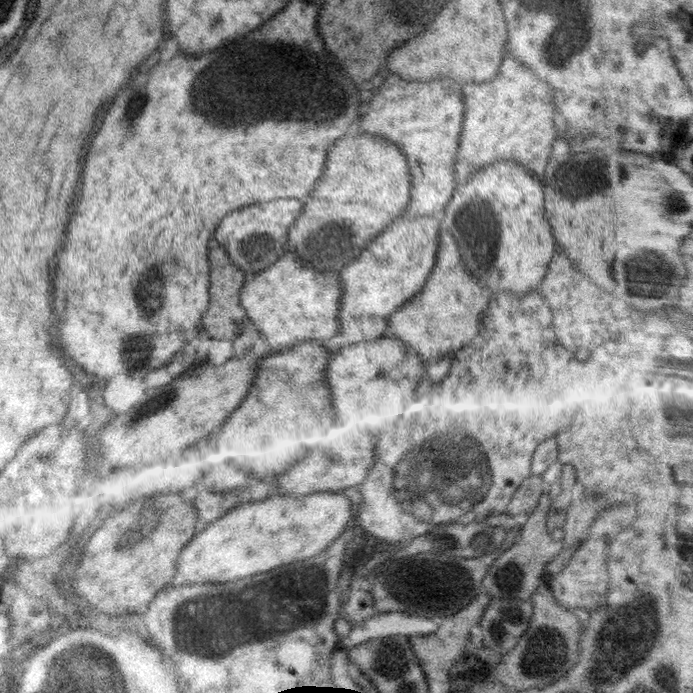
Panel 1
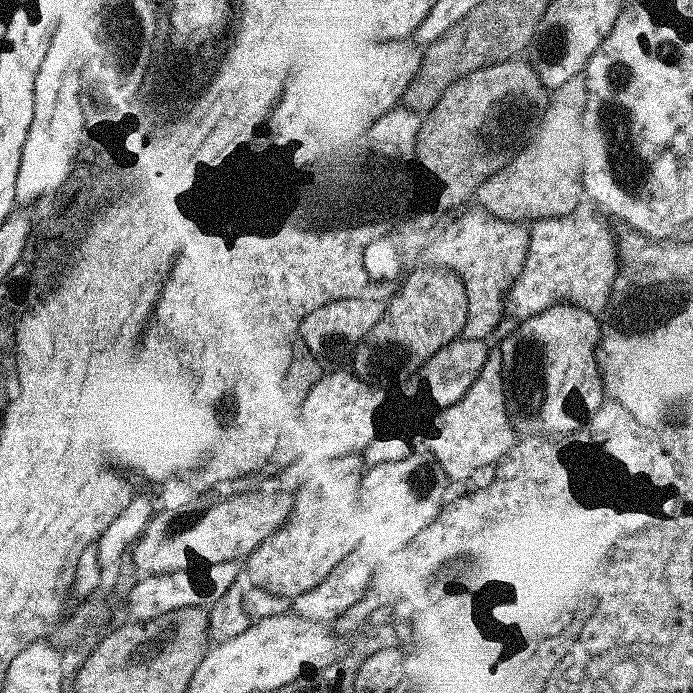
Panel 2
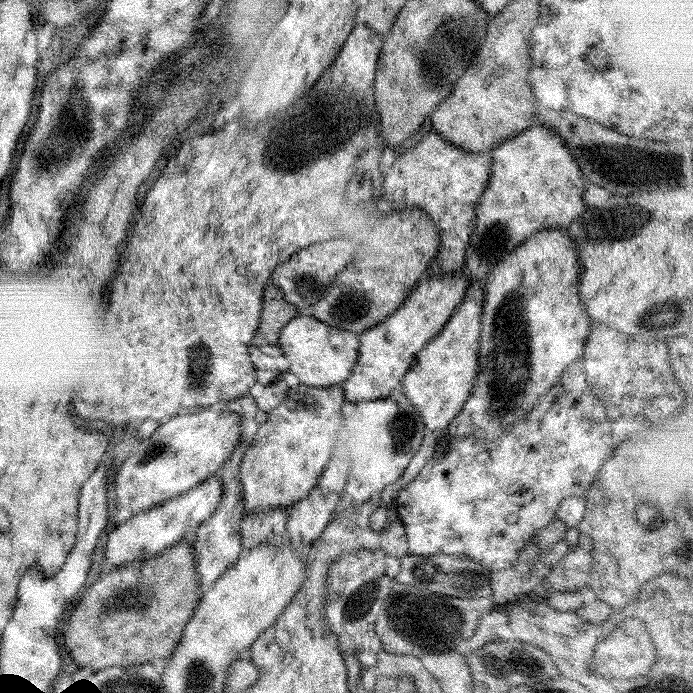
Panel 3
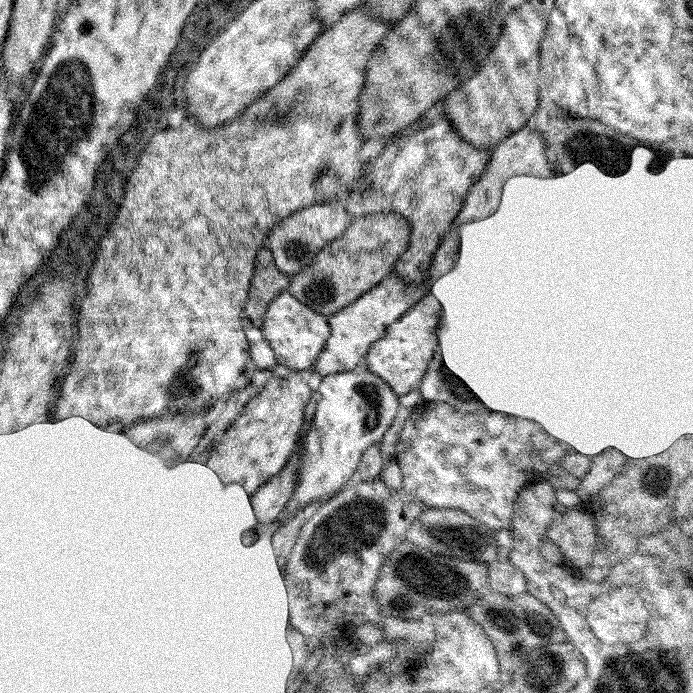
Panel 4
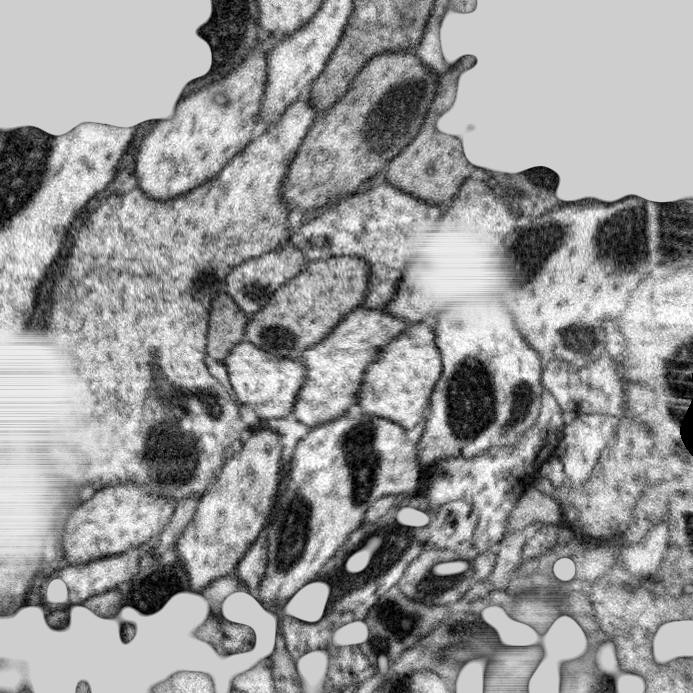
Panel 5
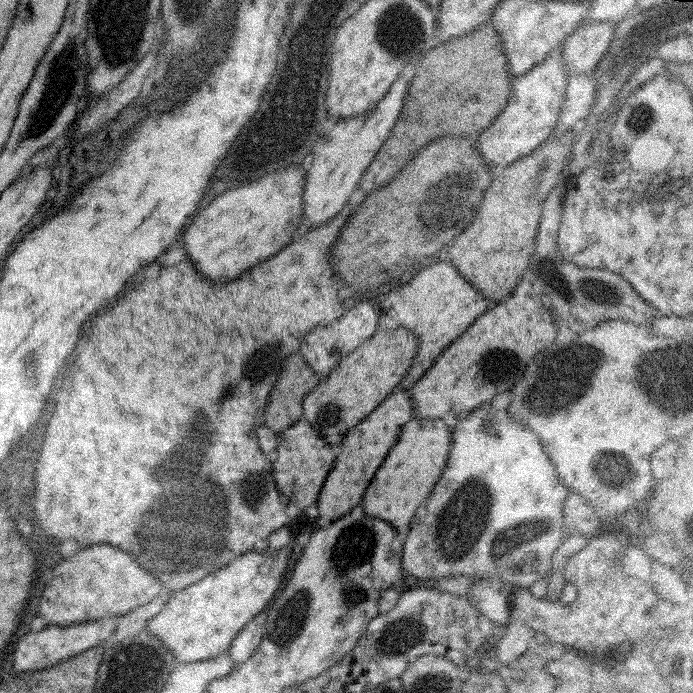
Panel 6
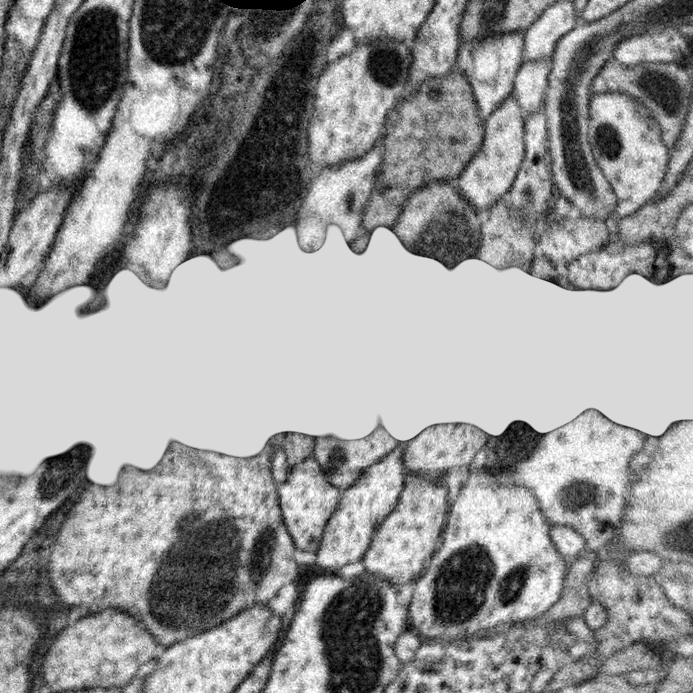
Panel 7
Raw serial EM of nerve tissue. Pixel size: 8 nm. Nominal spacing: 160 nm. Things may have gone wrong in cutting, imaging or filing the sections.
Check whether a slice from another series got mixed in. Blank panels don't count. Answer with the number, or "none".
none

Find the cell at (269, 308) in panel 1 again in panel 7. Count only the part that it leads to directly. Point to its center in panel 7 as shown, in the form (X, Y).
(308, 503)

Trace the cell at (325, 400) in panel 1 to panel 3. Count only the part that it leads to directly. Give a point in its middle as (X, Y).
(294, 447)

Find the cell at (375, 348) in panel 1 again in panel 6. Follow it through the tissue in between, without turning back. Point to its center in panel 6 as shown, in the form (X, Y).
(332, 594)

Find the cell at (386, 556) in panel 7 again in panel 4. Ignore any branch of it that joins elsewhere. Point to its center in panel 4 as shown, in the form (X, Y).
(398, 359)

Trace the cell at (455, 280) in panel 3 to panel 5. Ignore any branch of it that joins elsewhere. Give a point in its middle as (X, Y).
(334, 363)

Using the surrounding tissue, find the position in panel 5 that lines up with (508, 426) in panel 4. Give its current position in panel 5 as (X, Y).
(511, 447)

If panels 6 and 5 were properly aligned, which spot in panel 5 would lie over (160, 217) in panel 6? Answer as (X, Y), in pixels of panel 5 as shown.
(91, 163)

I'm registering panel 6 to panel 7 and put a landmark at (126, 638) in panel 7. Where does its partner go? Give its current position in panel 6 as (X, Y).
(103, 587)

